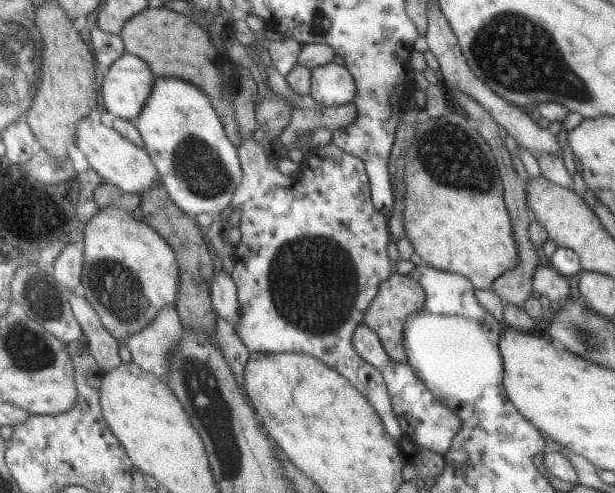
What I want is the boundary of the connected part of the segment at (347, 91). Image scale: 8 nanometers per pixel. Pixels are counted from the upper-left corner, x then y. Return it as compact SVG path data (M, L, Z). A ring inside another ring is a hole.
M328 62L313 67L311 71L309 95L314 103L325 108L352 103L354 82L344 66Z

